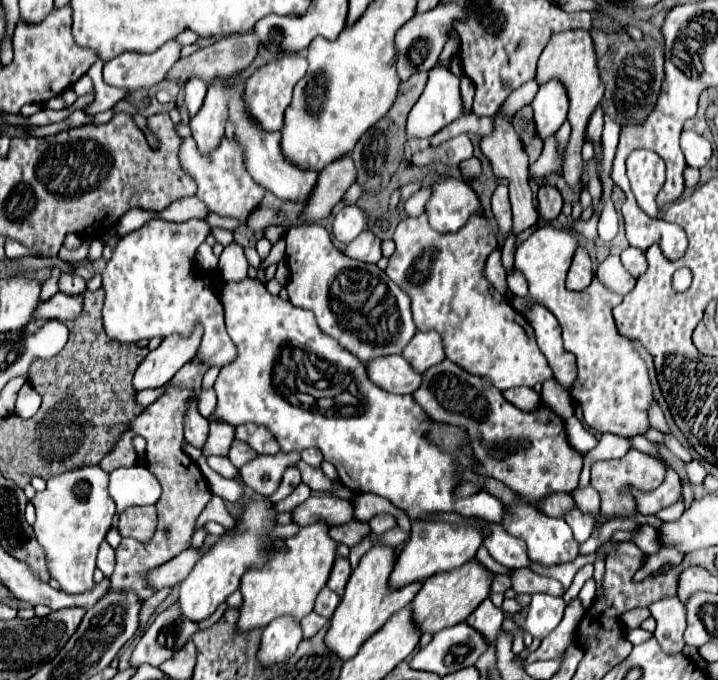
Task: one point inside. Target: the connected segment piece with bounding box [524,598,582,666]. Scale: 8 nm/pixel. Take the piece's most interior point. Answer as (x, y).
(554, 644)

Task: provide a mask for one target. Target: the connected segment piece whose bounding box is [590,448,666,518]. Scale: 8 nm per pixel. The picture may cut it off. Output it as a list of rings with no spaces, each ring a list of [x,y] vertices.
[[[632,448],[624,458],[618,458],[618,460],[604,460],[604,462],[596,462],[592,464],[592,478],[590,478],[590,486],[598,490],[600,494],[600,510],[602,514],[606,516],[618,516],[618,518],[624,518],[624,516],[630,516],[634,514],[634,498],[630,492],[626,492],[626,486],[628,488],[636,488],[640,492],[648,492],[648,490],[654,490],[658,488],[662,482],[664,482],[664,476],[666,476],[666,468],[656,462],[654,458],[638,452],[636,448]]]

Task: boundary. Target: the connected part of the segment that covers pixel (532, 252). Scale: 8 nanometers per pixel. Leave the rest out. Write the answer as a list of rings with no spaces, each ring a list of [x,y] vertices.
[[[546,224],[534,230],[516,250],[516,268],[530,284],[530,296],[558,318],[564,348],[576,356],[578,378],[574,388],[570,388],[570,396],[580,406],[584,422],[600,434],[610,432],[626,438],[646,434],[652,428],[648,410],[654,402],[654,392],[648,368],[634,348],[634,342],[622,336],[614,324],[612,308],[622,302],[622,296],[608,290],[598,278],[594,278],[582,294],[564,288],[566,270],[570,268],[576,248],[578,240],[570,232]]]

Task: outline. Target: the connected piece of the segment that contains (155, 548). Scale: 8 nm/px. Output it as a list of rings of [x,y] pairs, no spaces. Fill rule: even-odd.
[[[168,386],[166,392],[150,404],[134,422],[132,430],[146,440],[146,462],[150,472],[162,484],[162,496],[156,504],[158,508],[158,530],[154,532],[148,544],[142,544],[134,538],[124,538],[116,550],[116,568],[112,574],[112,588],[130,588],[138,592],[142,600],[148,600],[156,590],[148,590],[146,574],[160,564],[166,564],[182,550],[190,548],[190,540],[194,534],[194,524],[206,502],[212,498],[210,488],[196,466],[196,462],[182,450],[184,440],[184,414],[188,410],[188,400],[194,396],[192,390],[180,386]]]

